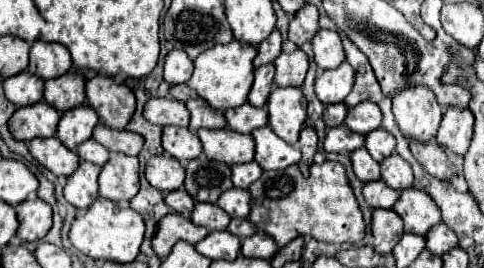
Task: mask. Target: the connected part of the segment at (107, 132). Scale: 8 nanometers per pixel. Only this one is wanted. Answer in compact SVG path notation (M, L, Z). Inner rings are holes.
M99 123L93 131L93 139L99 141L103 147L107 147L109 151L117 151L117 153L127 153L127 155L139 155L141 147L143 147L143 135L133 133L129 129L123 131L115 131L103 123Z

